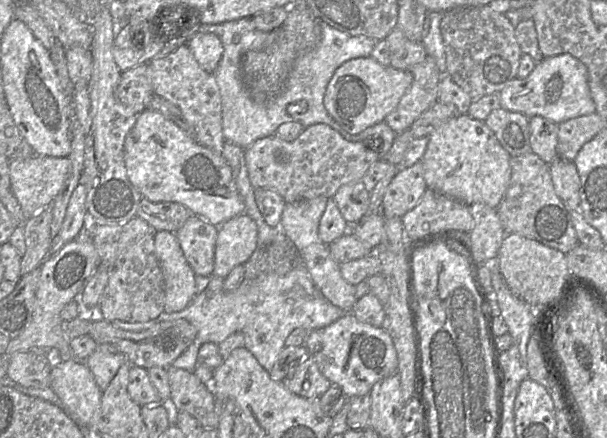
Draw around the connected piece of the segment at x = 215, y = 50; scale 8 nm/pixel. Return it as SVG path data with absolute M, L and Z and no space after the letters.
M195 33L187 46L200 66L209 73L214 73L223 54L223 45L213 33Z

